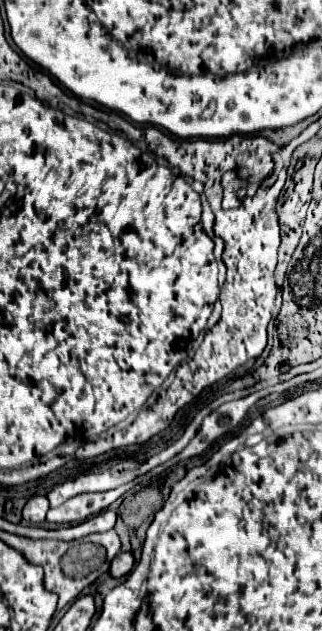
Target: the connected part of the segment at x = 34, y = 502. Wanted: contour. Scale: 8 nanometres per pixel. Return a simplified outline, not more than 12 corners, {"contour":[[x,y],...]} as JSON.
{"contour":[[34,496],[24,506],[22,516],[32,524],[46,518],[48,498]]}

